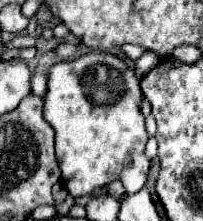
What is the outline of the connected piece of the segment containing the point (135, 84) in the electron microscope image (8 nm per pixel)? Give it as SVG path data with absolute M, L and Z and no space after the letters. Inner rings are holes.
M88 53L78 59L60 61L48 73L48 93L44 97L44 119L56 131L56 159L60 165L62 181L70 195L84 197L94 189L106 187L120 179L126 193L136 193L144 187L149 175L150 161L144 153L148 133L144 127L144 115L140 113L140 81L134 71L116 55ZM98 65L106 65L118 73L124 73L126 95L116 103L98 105L84 95L84 75L92 73Z

